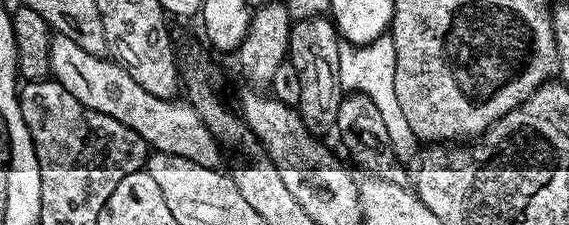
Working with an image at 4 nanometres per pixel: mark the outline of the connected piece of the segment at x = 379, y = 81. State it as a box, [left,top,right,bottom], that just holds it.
[340,36,418,159]

